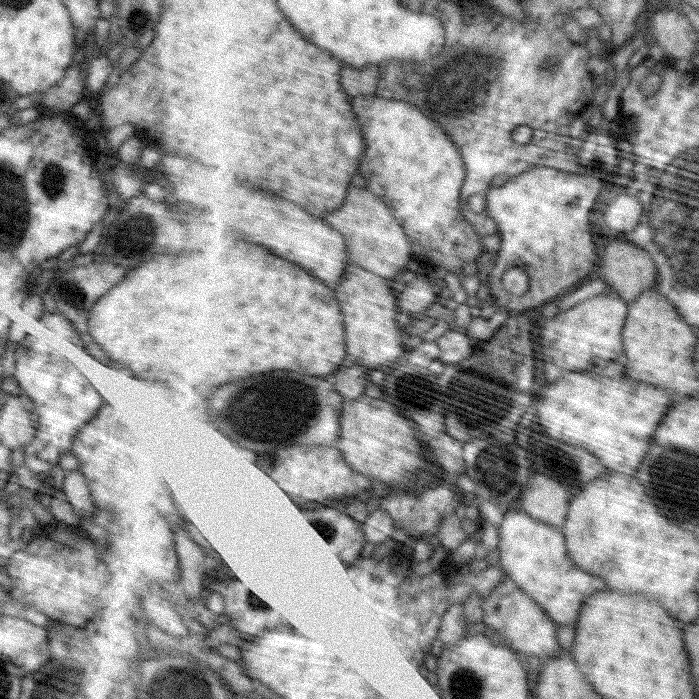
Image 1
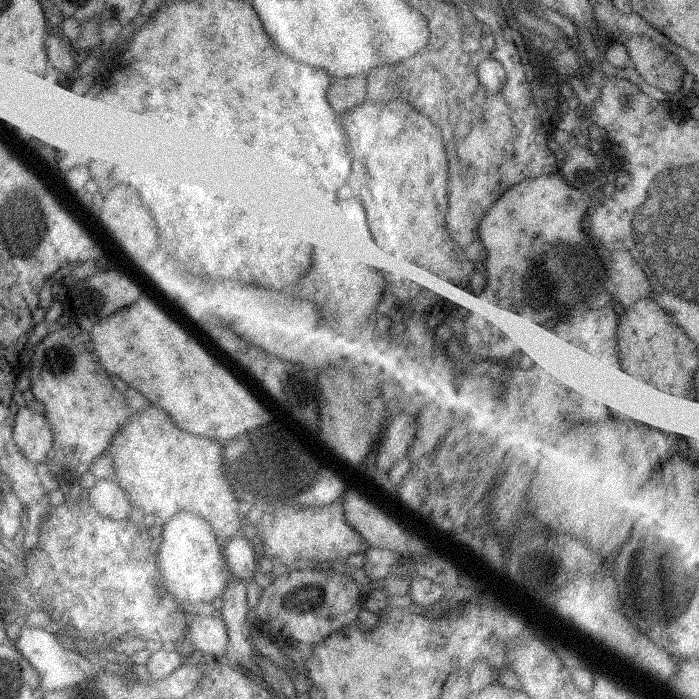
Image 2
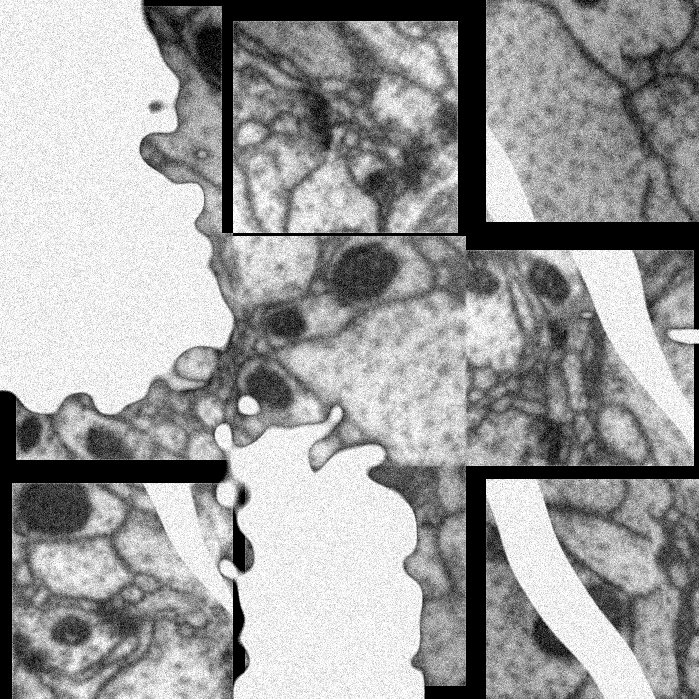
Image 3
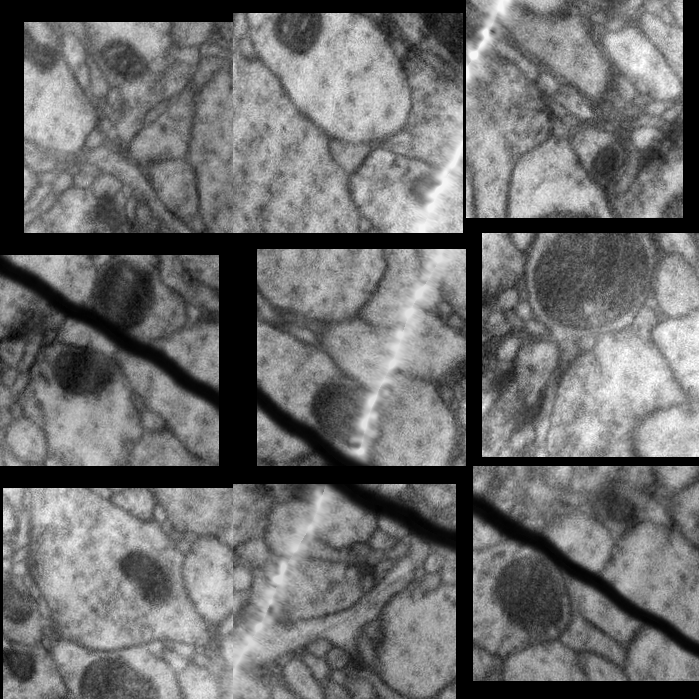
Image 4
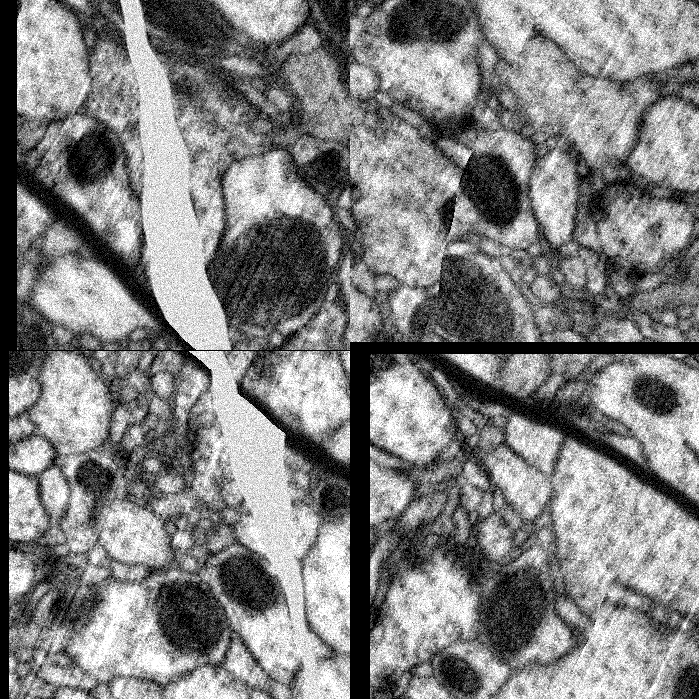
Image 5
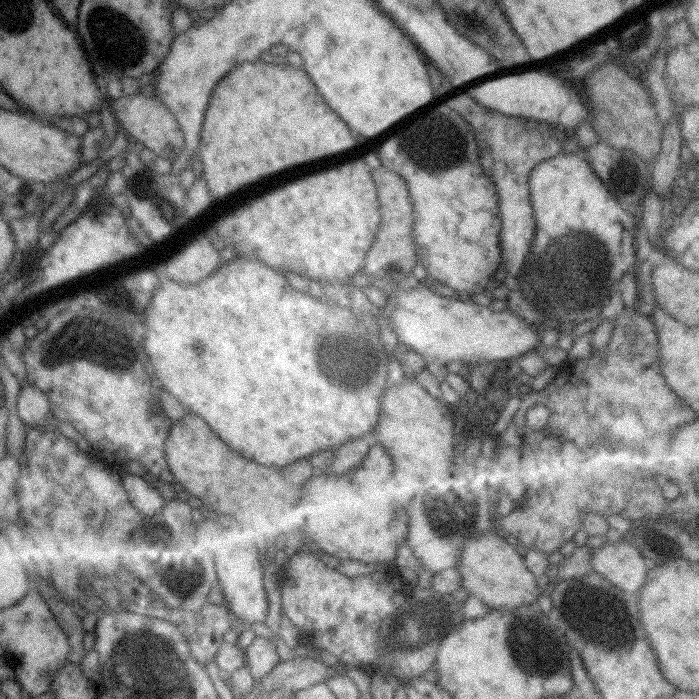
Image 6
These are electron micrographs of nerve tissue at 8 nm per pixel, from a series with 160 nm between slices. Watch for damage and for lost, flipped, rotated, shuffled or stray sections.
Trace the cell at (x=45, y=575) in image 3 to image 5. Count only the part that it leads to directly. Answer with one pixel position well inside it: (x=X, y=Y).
(x=672, y=144)

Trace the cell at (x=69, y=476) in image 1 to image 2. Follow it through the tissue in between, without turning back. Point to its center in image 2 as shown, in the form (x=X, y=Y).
(x=104, y=495)

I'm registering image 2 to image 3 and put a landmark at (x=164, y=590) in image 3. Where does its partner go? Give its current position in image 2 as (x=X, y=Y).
(x=404, y=565)

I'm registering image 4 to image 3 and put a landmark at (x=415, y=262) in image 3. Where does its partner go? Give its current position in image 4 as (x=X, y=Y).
(x=157, y=288)

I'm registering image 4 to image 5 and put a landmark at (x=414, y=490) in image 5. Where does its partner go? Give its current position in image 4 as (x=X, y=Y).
(x=65, y=178)

